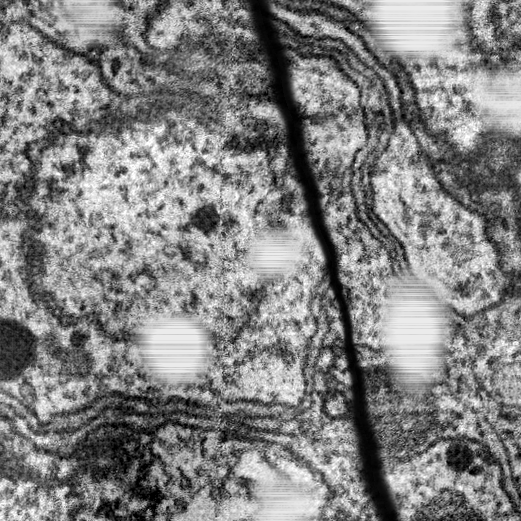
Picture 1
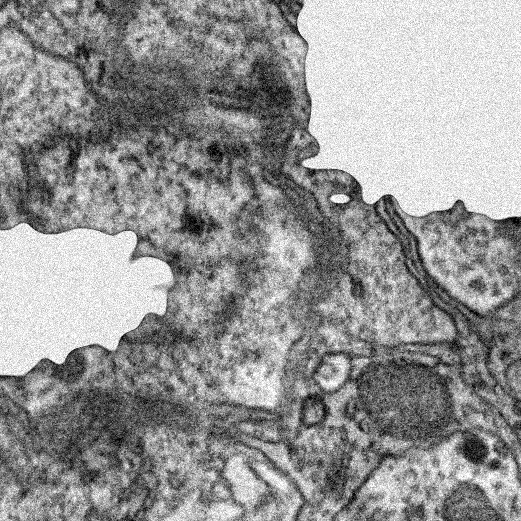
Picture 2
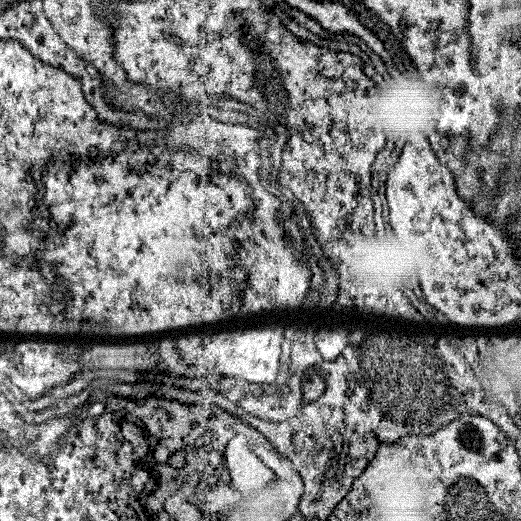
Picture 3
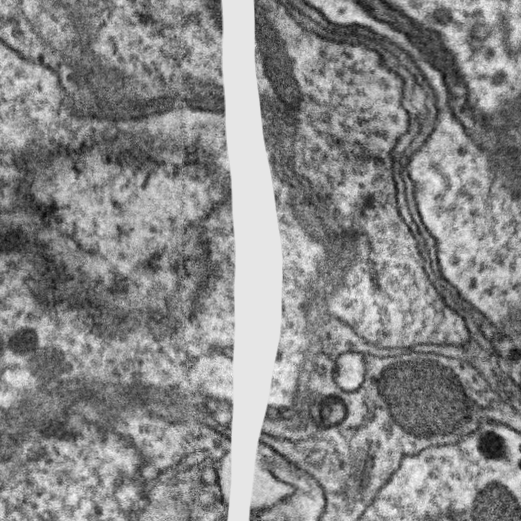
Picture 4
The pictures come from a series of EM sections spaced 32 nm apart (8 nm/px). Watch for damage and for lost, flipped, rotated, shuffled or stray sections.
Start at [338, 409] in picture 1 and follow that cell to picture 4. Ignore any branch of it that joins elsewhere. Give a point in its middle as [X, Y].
[334, 410]

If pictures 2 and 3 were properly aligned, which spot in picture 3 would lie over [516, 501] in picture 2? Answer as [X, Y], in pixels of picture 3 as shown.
[516, 495]

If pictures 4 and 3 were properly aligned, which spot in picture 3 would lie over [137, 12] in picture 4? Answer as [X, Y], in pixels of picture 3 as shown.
[162, 28]

